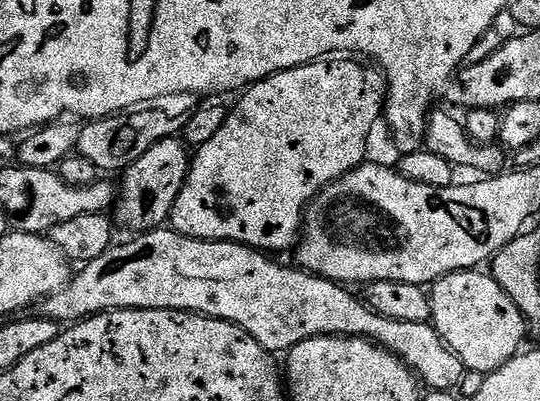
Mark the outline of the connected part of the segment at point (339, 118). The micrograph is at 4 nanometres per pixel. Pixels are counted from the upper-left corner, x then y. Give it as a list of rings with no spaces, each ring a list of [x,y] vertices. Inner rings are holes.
[[[342,57],[339,63],[334,61],[308,61],[303,67],[277,71],[267,79],[261,79],[258,83],[252,83],[241,92],[238,104],[229,108],[224,125],[203,147],[193,152],[190,160],[190,172],[176,197],[176,205],[172,209],[168,220],[169,226],[187,235],[190,239],[209,239],[211,243],[243,243],[246,247],[253,247],[255,251],[263,253],[275,253],[274,251],[286,251],[297,244],[302,225],[306,217],[306,208],[310,206],[319,193],[330,183],[334,183],[340,177],[344,177],[350,171],[367,162],[366,146],[370,143],[370,134],[374,126],[380,123],[384,115],[384,104],[386,101],[386,80],[373,66],[359,61],[354,57]]]

